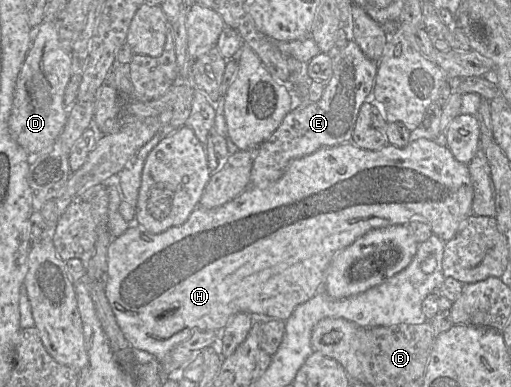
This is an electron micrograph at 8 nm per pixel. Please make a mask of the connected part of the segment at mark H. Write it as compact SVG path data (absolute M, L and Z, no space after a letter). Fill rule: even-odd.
M419 138L399 148L387 144L377 151L358 147L353 142L334 147L326 147L296 159L290 163L283 176L266 188L249 187L238 197L213 209L197 207L180 226L152 234L135 223L119 237L113 238L107 251L107 272L104 285L105 296L123 335L131 346L152 355L157 361L163 360L179 343L187 340L197 331L220 332L234 315L240 312L251 313L256 317L286 321L294 309L324 290L325 275L333 257L343 248L352 244L367 232L392 225L407 225L418 219L429 223L432 233L442 241L451 240L463 220L472 215L474 190L468 164L457 161L447 146L439 146L433 139Z

